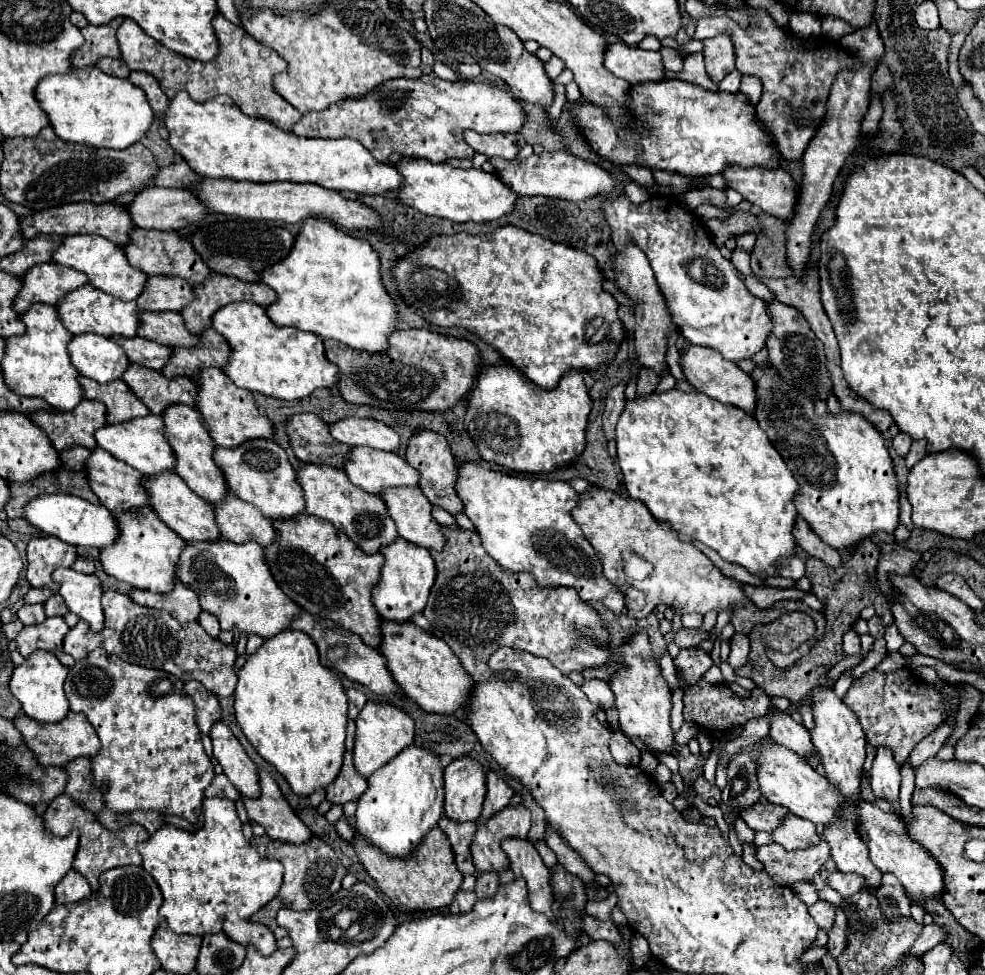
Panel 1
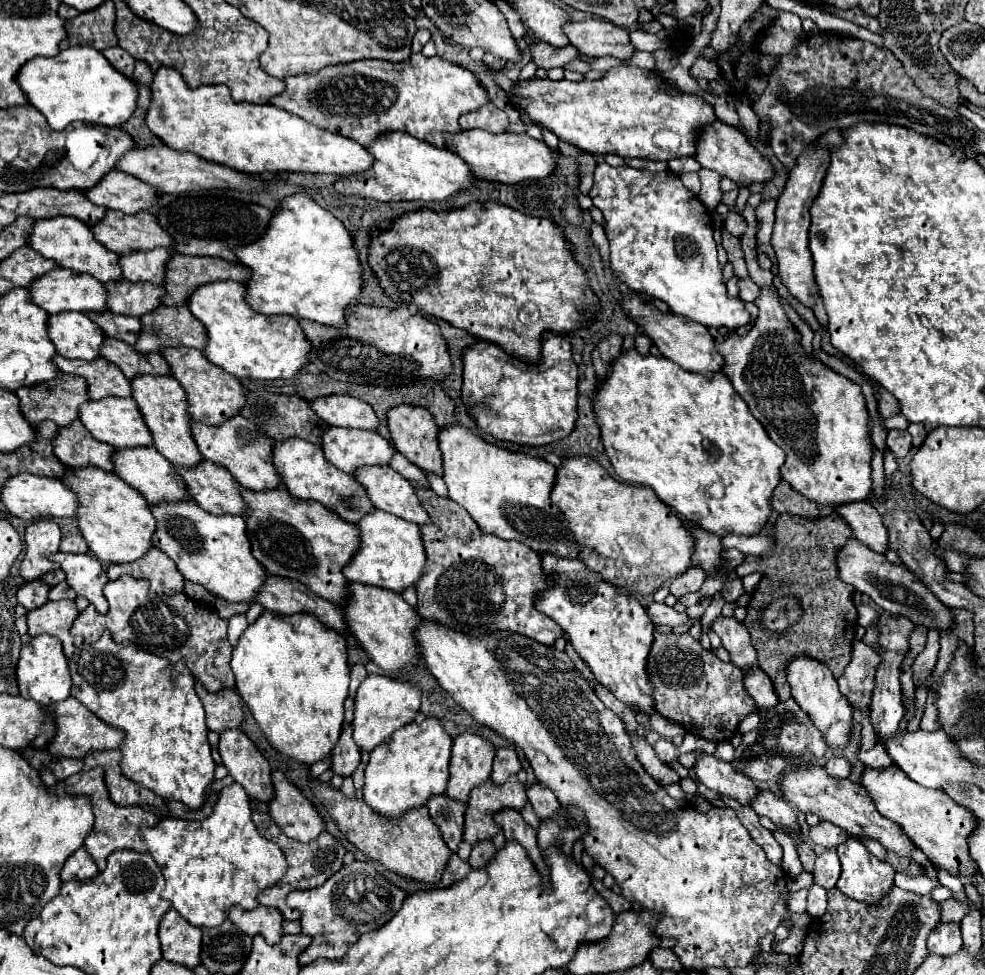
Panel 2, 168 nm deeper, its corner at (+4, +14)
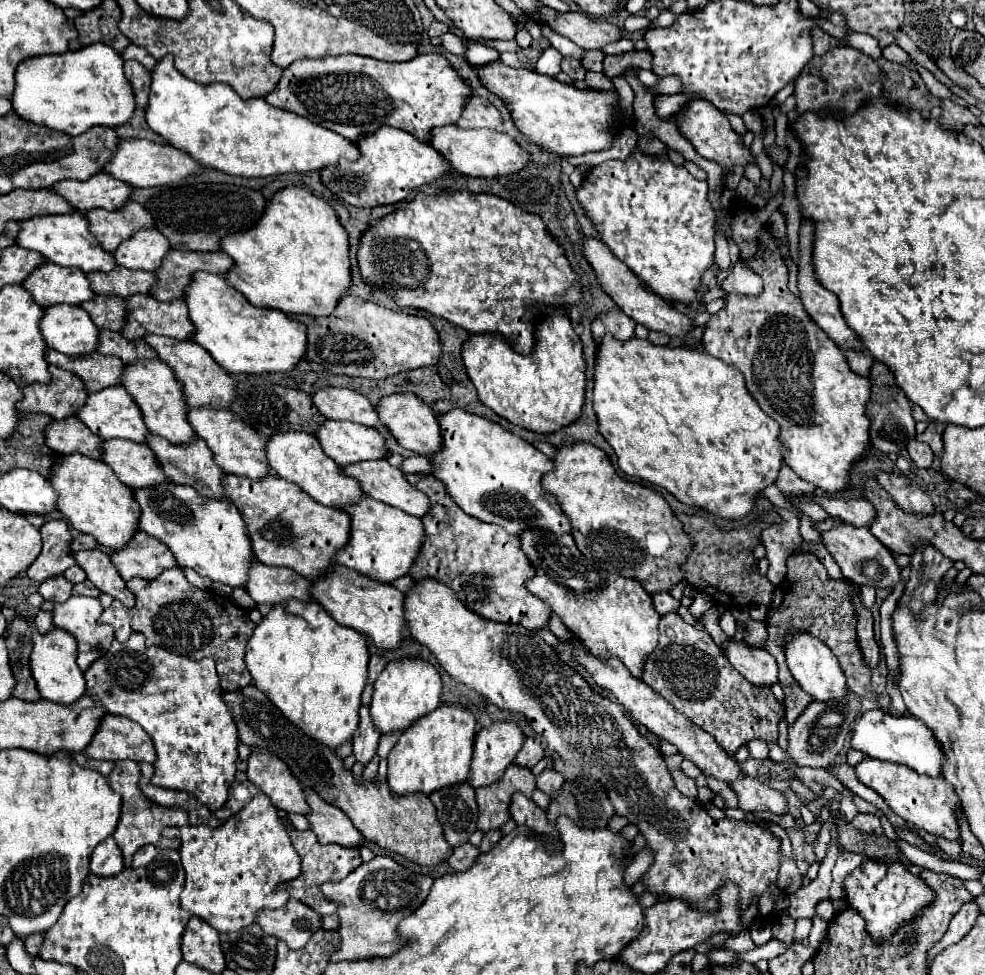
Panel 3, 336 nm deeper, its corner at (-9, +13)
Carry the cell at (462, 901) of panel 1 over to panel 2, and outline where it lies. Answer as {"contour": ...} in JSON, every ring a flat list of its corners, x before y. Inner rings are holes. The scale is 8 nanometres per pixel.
{"contour":[[451,853,449,861,447,861,447,867,445,867,445,873,443,873,443,877,441,877,443,887,449,887,449,885,453,885,455,881,463,879,463,877,469,873,469,869,471,869,471,865,469,865,467,861,463,861,457,853]]}

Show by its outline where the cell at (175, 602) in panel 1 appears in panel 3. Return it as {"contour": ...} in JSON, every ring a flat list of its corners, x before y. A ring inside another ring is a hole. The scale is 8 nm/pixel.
{"contour":[[142,530,134,534,130,546,112,554,112,564,126,582,134,576,152,580,158,578,164,570,178,566,168,546]]}

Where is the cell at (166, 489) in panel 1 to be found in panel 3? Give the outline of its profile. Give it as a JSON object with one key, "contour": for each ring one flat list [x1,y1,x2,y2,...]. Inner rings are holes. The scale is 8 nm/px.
{"contour":[[106,440,102,444,102,462,106,462,130,488,146,488,170,482,146,444,136,444,130,440]]}

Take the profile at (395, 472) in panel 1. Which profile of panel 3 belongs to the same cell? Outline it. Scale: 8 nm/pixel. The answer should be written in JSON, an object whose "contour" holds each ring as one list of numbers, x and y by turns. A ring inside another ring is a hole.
{"contour":[[326,420,316,436,324,452,342,468,364,460,382,460,386,456,384,436,362,424]]}

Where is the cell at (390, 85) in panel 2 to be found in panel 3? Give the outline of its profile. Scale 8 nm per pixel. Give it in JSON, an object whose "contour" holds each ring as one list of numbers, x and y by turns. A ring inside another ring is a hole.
{"contour":[[344,54,344,56,316,58,316,60,304,58,294,62,284,70,276,90,270,92,264,100,276,108,296,112,308,118,310,122,348,138,350,142,358,142,362,134,370,134,384,124,406,130,418,140,428,142,432,138,434,128,458,122,462,114,462,106,466,106,466,98,470,98,470,94,474,92,468,80,464,80,456,72,456,68,448,64,444,54,418,54,408,62,382,62,366,56]]}

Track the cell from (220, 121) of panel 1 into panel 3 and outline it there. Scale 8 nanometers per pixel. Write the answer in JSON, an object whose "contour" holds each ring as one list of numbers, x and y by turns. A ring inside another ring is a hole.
{"contour":[[170,56,162,58,152,70,152,92,146,108,146,122,166,142,188,152,196,162,204,164,206,168,214,168,232,176,260,178,260,176,274,176,286,172,312,172,312,170,322,170,330,164,336,166,340,160,350,160,350,162,358,160,358,150,356,150,358,146,354,146,350,140,326,128,320,128,318,124,294,112,270,106,264,98,242,100,228,84,214,82,204,86,192,82,190,78,186,78,176,70,174,60]]}

